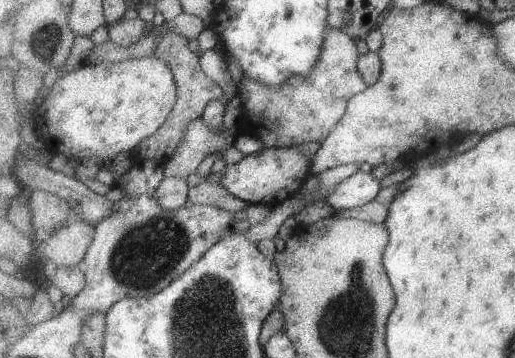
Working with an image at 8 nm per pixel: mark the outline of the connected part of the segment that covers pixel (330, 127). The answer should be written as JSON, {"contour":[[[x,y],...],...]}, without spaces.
{"contour":[[[329,28],[322,56],[312,72],[305,77],[290,77],[283,89],[277,86],[268,88],[243,75],[238,95],[241,114],[235,123],[238,135],[257,136],[267,148],[323,143],[346,115],[351,99],[369,87],[358,68],[357,40],[346,31]]]}

